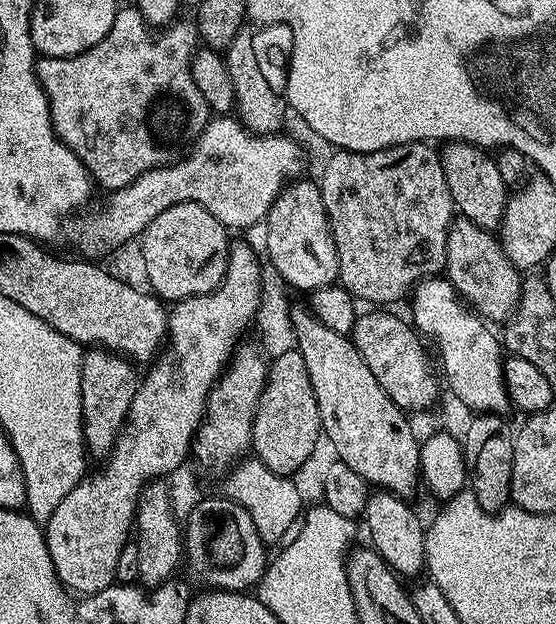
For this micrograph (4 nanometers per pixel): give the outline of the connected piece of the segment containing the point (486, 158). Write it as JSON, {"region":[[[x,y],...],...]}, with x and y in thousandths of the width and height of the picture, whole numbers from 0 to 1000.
{"region":[[[809,226],[797,236],[802,237],[793,237],[791,242],[795,269],[822,343],[833,351],[863,361],[872,370],[901,365],[914,303],[906,296],[906,284],[899,284],[899,271],[892,271],[888,263],[890,250],[845,229]]]}

